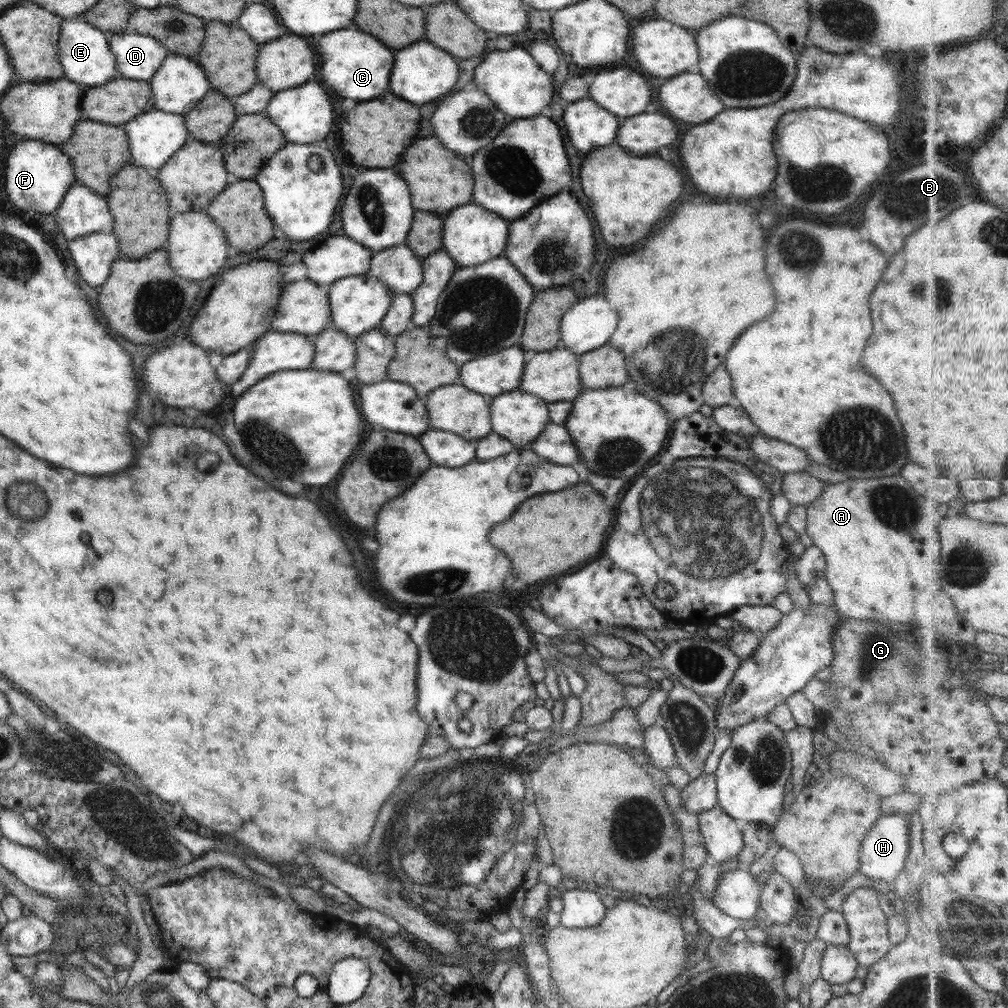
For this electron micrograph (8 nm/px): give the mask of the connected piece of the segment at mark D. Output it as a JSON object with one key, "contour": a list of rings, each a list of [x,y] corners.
{"contour":[[[129,30],[108,35],[107,44],[118,76],[129,80],[148,82],[168,54],[154,38]]]}

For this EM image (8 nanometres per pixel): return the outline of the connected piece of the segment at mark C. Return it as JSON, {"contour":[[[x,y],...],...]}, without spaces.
{"contour":[[[337,30],[323,34],[315,50],[317,58],[317,78],[321,78],[325,88],[335,92],[341,98],[349,100],[371,100],[387,88],[391,52],[373,36],[367,36],[359,30]]]}

